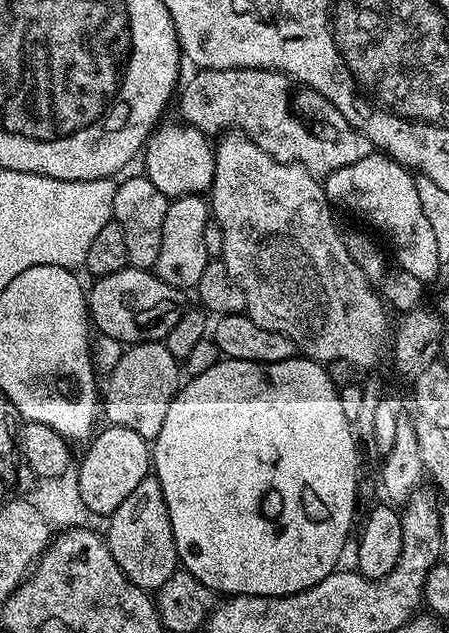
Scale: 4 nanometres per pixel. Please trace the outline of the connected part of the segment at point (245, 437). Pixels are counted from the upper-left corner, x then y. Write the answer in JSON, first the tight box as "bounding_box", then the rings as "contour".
{"bounding_box":[151,358,357,596],"contour":[[[294,358],[287,362],[275,362],[274,364],[256,364],[255,362],[243,362],[242,360],[218,360],[215,366],[211,366],[211,370],[205,371],[204,374],[188,377],[178,387],[177,397],[171,402],[171,406],[167,409],[167,418],[163,421],[163,430],[159,430],[156,440],[151,444],[151,468],[157,477],[157,481],[163,486],[163,496],[167,502],[167,512],[171,514],[171,530],[175,534],[175,546],[177,547],[177,559],[180,567],[184,571],[189,572],[195,578],[199,578],[199,582],[203,582],[203,586],[207,586],[214,594],[224,594],[230,596],[286,596],[287,594],[295,594],[307,590],[311,586],[315,586],[319,582],[323,582],[323,578],[327,578],[338,567],[337,564],[341,560],[341,551],[345,548],[345,543],[349,540],[349,531],[353,528],[353,515],[357,512],[357,440],[354,425],[347,418],[347,414],[343,414],[343,406],[339,403],[341,397],[340,391],[331,382],[328,371],[318,361],[308,358]]]}

